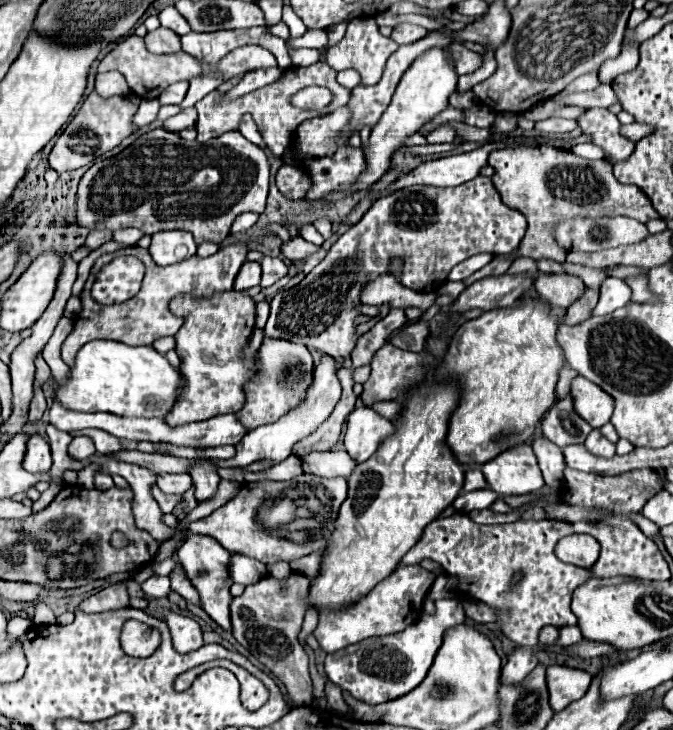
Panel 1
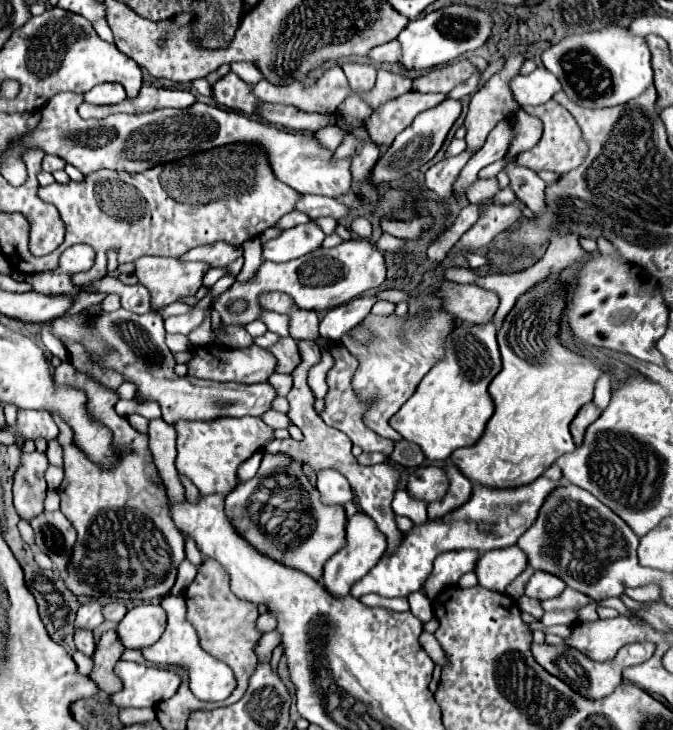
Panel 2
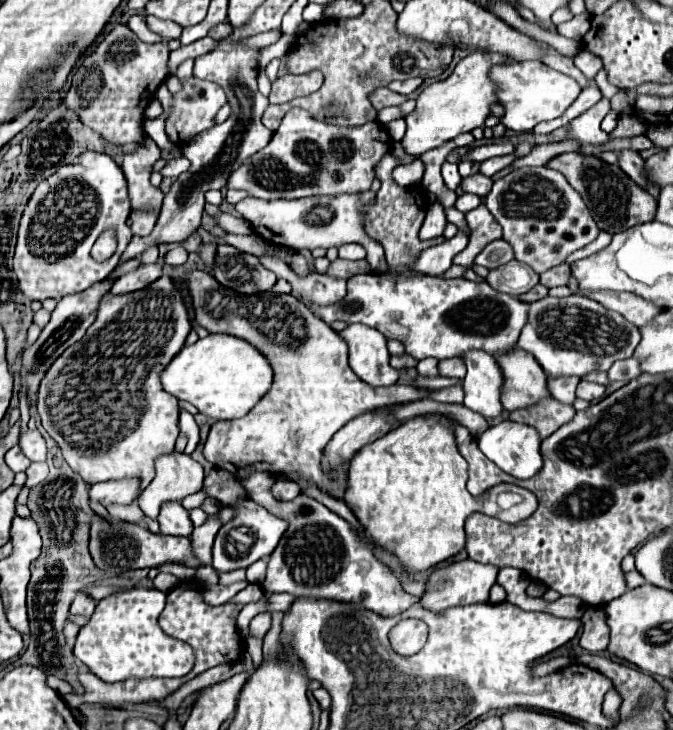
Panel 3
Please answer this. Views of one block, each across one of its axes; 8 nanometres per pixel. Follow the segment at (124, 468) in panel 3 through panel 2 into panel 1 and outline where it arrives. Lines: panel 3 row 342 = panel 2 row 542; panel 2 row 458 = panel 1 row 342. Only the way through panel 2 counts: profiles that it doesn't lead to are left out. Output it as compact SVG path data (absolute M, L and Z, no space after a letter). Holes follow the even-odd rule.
M240 240L234 244L228 244L224 248L220 248L216 254L208 256L208 258L200 258L200 256L192 256L186 258L182 262L176 262L174 266L166 266L166 268L158 268L148 250L146 248L122 248L120 252L114 254L104 254L100 260L96 260L96 264L92 266L90 278L84 286L84 292L80 294L82 300L82 310L74 320L74 330L68 334L68 338L62 344L62 360L72 368L76 352L92 342L92 340L116 340L116 342L124 342L128 346L146 346L152 344L158 338L164 336L174 336L180 326L182 326L182 318L170 314L168 310L168 302L178 296L178 294L194 294L194 296L210 296L214 292L228 292L232 290L234 284L234 276L240 272L242 264L246 262L246 254L250 250L250 246L254 244L254 240ZM124 254L132 254L138 260L144 262L146 266L146 276L144 276L144 284L140 288L140 292L136 296L132 296L130 300L122 302L122 304L114 304L114 306L100 306L98 302L94 302L90 298L90 286L94 282L94 274L100 270L100 266L108 264L110 260L114 260L116 256L124 256Z

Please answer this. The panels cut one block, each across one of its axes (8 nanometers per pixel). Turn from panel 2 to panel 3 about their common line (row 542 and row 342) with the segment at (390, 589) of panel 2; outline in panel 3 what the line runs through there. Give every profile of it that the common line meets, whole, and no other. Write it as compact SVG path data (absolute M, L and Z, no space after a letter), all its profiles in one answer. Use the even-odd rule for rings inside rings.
M358 274L348 280L346 304L316 306L308 298L298 296L320 320L324 322L346 322L346 324L366 324L382 332L388 340L398 340L404 344L406 354L416 360L436 358L446 360L460 356L468 350L480 348L488 354L512 350L518 336L526 324L528 304L496 292L484 282L472 282L466 278L444 280L438 276L380 276Z

